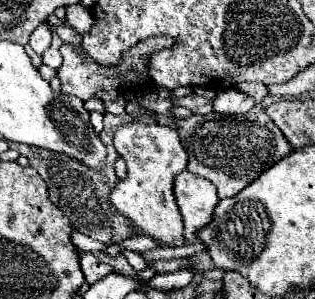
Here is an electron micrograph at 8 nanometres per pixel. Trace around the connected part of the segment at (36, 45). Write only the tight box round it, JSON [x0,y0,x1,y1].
[29,22,51,56]

